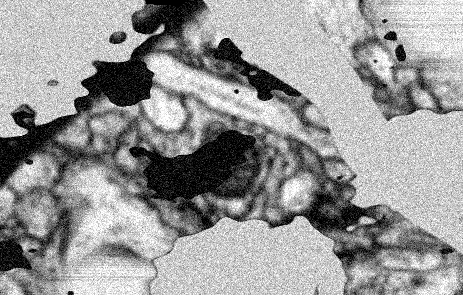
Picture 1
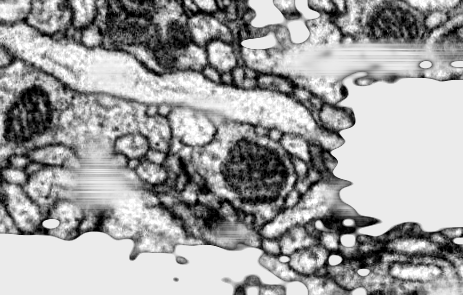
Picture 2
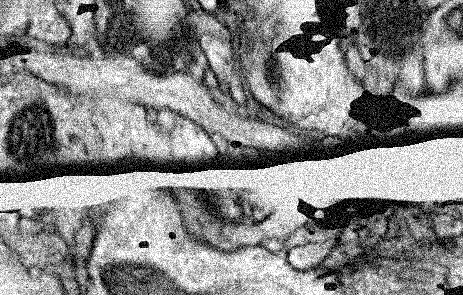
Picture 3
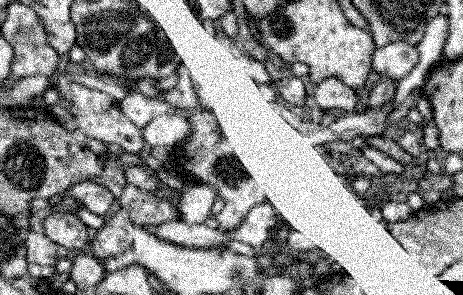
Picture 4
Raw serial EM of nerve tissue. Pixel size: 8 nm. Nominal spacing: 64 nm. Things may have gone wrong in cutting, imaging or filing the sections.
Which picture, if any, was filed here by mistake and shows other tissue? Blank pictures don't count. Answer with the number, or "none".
none

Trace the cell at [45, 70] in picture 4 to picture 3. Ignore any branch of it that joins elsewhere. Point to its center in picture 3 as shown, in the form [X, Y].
[46, 21]

